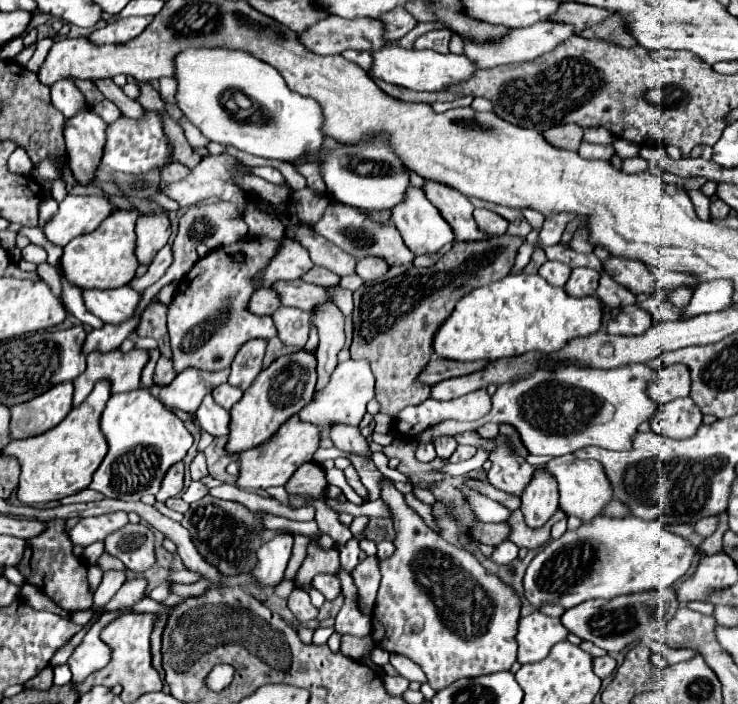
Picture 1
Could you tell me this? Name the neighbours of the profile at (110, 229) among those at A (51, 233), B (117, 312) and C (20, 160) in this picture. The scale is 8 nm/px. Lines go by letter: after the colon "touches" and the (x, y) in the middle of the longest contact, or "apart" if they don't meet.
A: touches (90, 232)
B: touches (106, 288)
C: apart

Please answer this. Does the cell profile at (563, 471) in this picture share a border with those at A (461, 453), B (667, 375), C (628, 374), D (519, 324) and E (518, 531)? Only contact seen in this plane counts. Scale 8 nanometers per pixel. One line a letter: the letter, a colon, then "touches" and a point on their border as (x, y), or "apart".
A: apart
B: apart
C: touches (563, 454)
D: apart
E: touches (563, 511)

